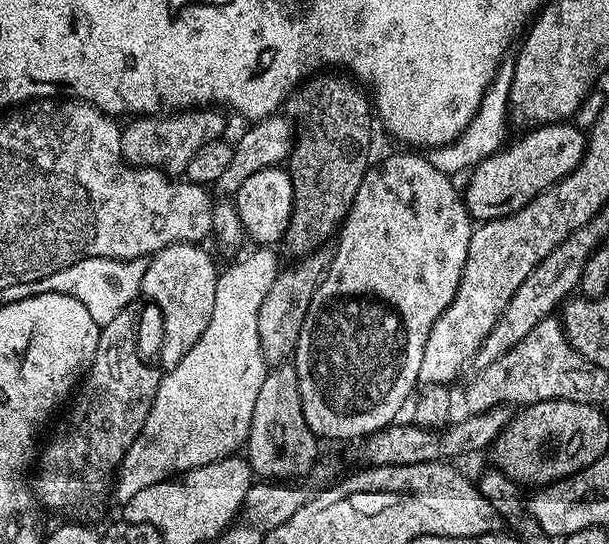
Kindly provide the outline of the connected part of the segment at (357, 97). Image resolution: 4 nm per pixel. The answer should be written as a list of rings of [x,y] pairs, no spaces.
[[[319,72],[307,78],[295,86],[284,106],[298,110],[288,159],[294,203],[284,246],[294,256],[305,256],[314,253],[330,233],[331,237],[339,229],[371,165],[372,106],[367,95],[342,72]]]

